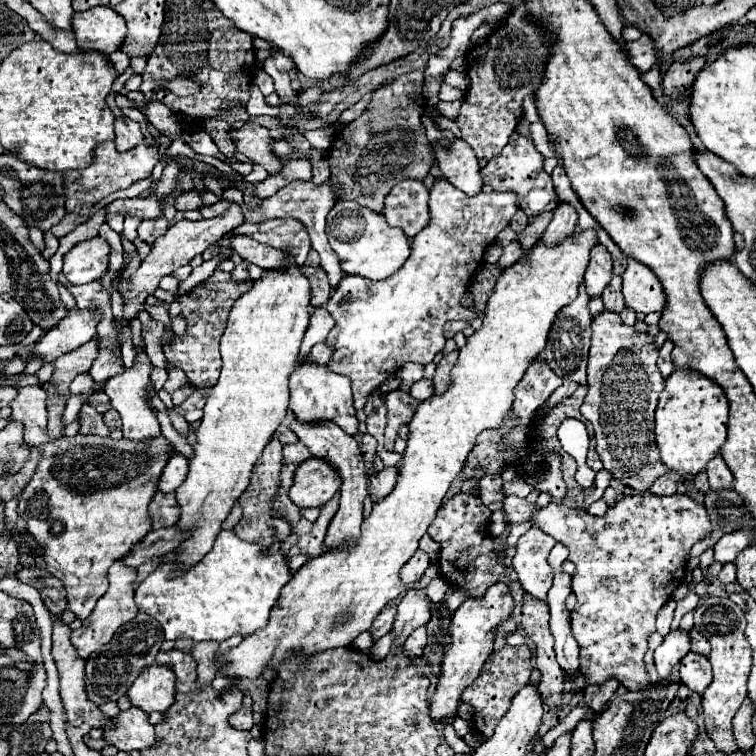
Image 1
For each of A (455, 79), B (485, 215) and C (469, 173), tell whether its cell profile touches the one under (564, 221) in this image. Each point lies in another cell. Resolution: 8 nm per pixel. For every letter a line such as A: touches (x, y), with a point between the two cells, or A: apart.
A: apart
B: apart
C: apart

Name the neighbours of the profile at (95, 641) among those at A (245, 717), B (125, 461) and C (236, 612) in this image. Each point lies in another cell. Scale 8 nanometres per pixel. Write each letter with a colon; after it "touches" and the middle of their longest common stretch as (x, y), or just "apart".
A: apart
B: touches (107, 586)
C: touches (134, 599)

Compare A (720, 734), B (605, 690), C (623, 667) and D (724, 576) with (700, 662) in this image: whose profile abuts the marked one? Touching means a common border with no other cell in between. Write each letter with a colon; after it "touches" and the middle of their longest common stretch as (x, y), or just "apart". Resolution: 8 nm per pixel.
A: touches (711, 674)
B: apart
C: apart
D: apart

